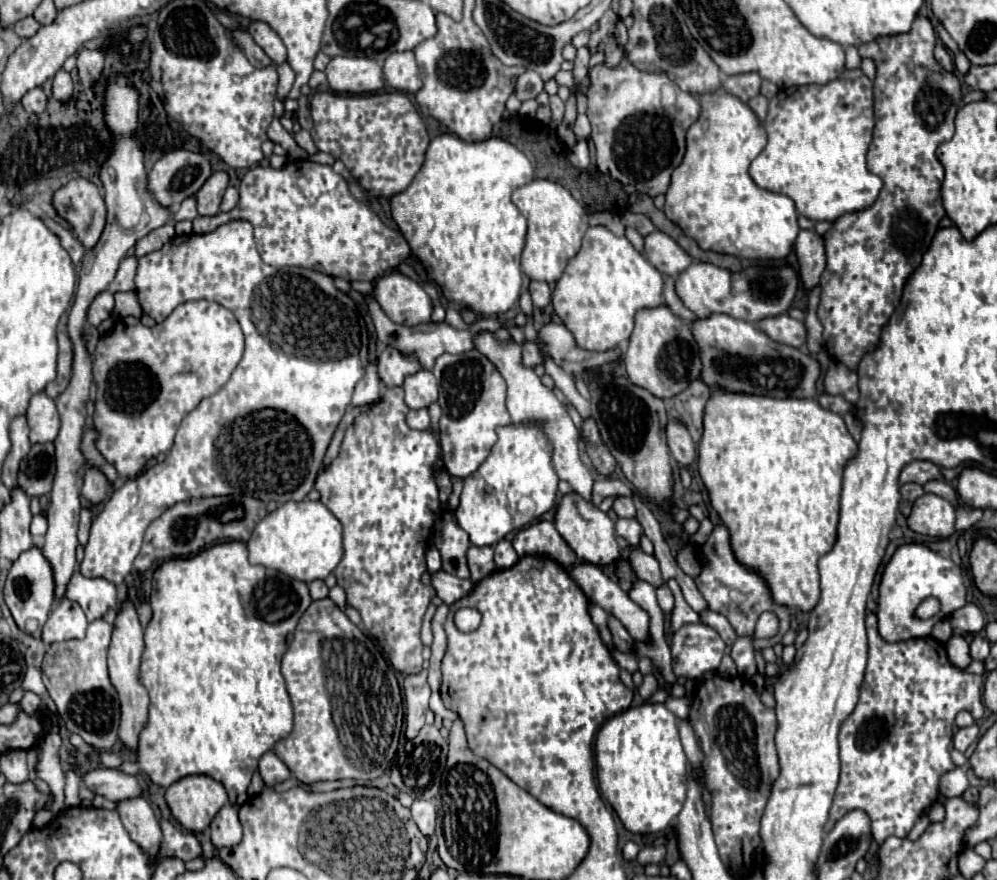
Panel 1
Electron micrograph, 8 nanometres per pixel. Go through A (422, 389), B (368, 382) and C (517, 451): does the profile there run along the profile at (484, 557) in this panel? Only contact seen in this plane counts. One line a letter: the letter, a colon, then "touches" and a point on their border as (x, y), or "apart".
A: apart
B: apart
C: touches (481, 546)

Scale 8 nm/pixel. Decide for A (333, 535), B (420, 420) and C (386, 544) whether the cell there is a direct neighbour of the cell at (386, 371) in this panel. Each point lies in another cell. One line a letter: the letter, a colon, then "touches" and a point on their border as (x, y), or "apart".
A: apart
B: apart
C: touches (392, 387)

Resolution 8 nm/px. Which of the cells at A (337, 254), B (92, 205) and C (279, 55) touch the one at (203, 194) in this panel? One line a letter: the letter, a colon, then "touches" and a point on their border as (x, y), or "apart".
A: touches (208, 215)
B: apart
C: apart

